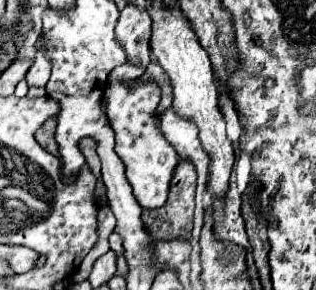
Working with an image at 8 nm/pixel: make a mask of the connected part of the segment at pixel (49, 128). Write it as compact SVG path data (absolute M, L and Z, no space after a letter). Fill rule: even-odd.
M49 118L45 124L43 124L43 130L37 130L37 134L35 134L35 138L37 138L37 142L45 148L45 150L49 150L51 154L55 154L56 157L59 158L58 144L55 142L55 118Z

